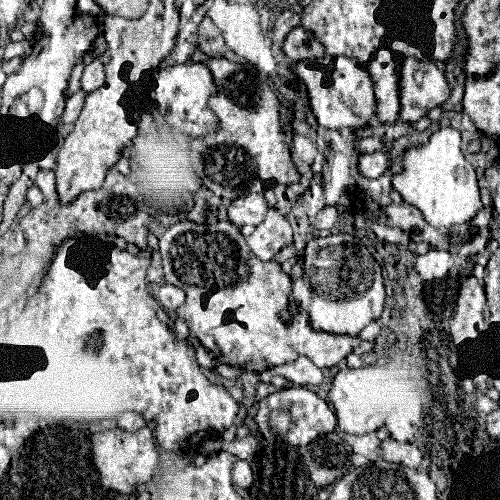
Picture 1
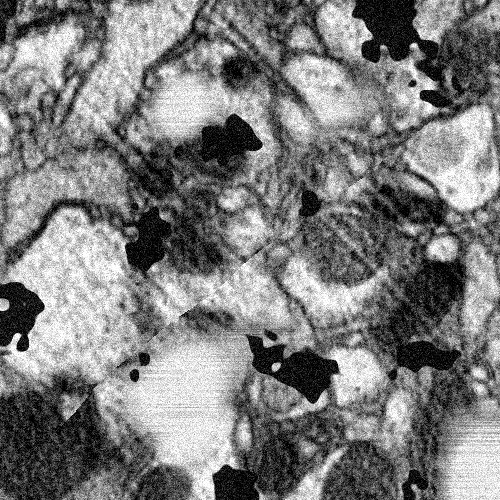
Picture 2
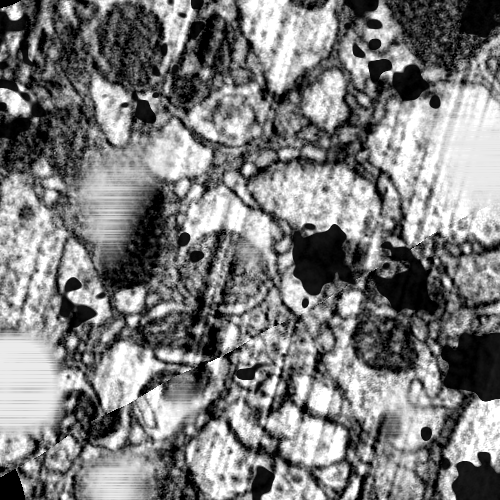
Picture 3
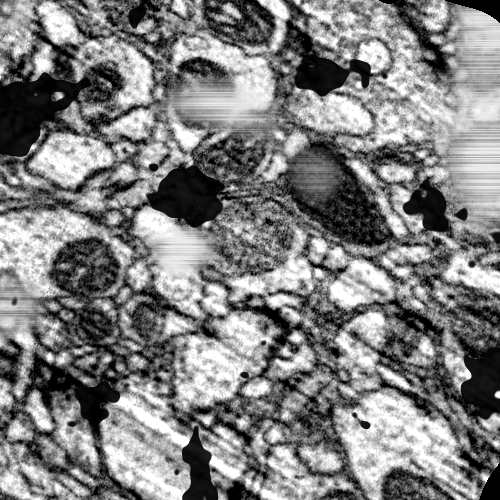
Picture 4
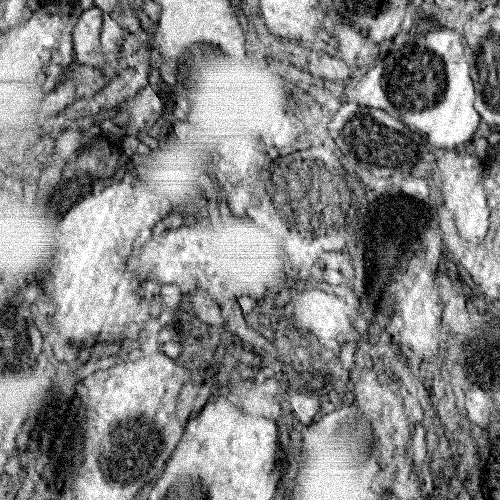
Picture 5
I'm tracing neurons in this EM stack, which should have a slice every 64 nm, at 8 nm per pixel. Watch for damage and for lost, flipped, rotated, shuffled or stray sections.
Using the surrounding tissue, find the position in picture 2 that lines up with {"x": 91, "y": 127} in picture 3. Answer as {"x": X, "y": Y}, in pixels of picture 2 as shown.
{"x": 420, "y": 425}

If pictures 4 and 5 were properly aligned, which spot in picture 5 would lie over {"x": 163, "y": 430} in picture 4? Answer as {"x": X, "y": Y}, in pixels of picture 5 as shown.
{"x": 121, "y": 251}

